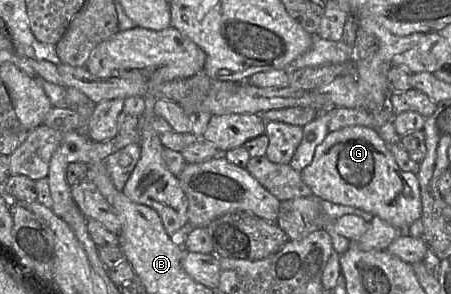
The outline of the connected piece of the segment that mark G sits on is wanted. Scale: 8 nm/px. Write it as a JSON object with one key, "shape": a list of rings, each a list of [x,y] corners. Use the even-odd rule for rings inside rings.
{"shape":[[[351,126],[330,131],[323,142],[316,147],[312,162],[300,174],[317,198],[366,211],[402,232],[407,232],[421,217],[422,203],[417,174],[400,169],[376,129]]]}

